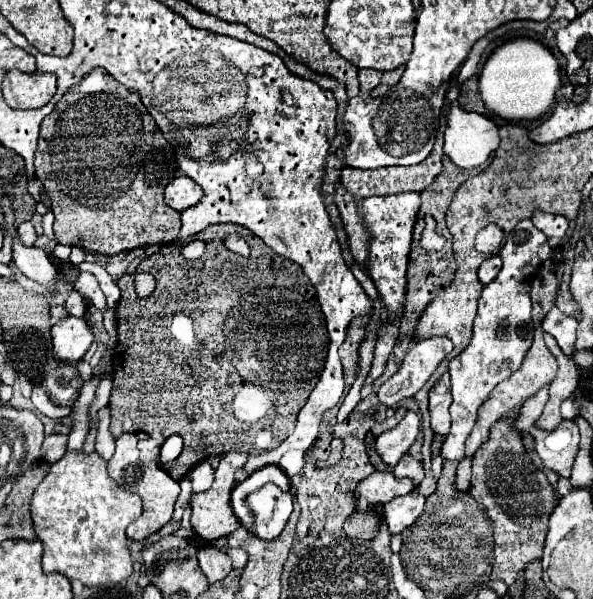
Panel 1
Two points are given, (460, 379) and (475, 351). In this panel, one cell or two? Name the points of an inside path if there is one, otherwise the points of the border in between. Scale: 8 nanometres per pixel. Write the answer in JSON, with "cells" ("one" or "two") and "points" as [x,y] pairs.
{"cells":"one","points":[[471,365]]}

